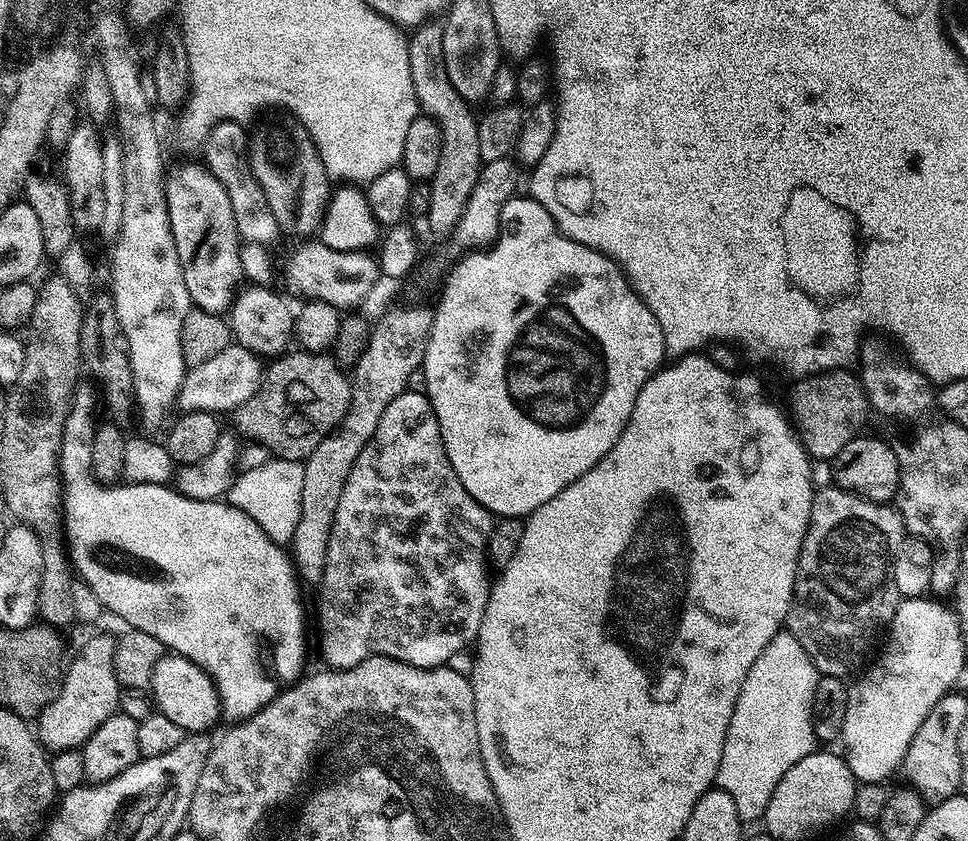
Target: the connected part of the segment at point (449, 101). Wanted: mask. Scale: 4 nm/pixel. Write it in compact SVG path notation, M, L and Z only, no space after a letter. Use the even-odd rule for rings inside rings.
M440 28L419 29L416 40L420 44L411 45L408 57L410 58L410 78L414 82L414 94L419 111L423 115L431 116L440 127L442 134L442 155L438 158L438 186L448 190L452 186L456 198L465 198L464 192L470 191L470 178L468 172L472 172L468 166L482 166L480 159L480 134L477 117L472 117L464 96L459 92L457 85L446 74L446 58L442 54L440 45Z

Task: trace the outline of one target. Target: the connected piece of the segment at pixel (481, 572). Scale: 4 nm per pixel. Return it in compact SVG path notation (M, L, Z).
M406 391L398 398L394 398L394 402L390 402L390 406L382 410L382 419L378 421L378 430L374 430L374 438L370 438L362 454L358 454L350 470L350 478L346 478L346 486L342 486L342 498L338 498L338 510L334 510L334 526L330 530L324 576L318 585L320 605L316 608L316 616L320 619L320 652L328 663L325 665L332 670L353 668L368 656L389 656L415 668L438 668L447 665L448 659L457 652L467 649L475 641L482 626L482 618L486 614L490 579L488 580L484 564L486 565L486 549L493 525L492 513L486 511L468 493L466 486L462 486L458 474L454 474L454 466L450 466L450 458L440 437L438 418L427 395L422 392Z

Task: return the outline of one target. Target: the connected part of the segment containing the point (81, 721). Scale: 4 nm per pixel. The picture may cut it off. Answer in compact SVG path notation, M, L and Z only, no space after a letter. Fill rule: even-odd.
M100 632L81 646L80 653L73 660L71 657L62 676L60 693L38 716L38 739L45 749L57 753L68 748L80 748L90 734L94 734L94 730L106 722L106 718L117 715L122 685L114 668L116 641L115 635L107 636Z

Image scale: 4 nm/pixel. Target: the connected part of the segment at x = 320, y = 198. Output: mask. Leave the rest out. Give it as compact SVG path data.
M299 122L260 124L253 132L251 129L247 137L246 155L250 170L254 178L258 178L258 186L262 186L262 194L266 194L266 202L270 202L270 210L274 210L281 229L300 236L296 238L311 237L321 227L330 195L330 177L311 134Z

